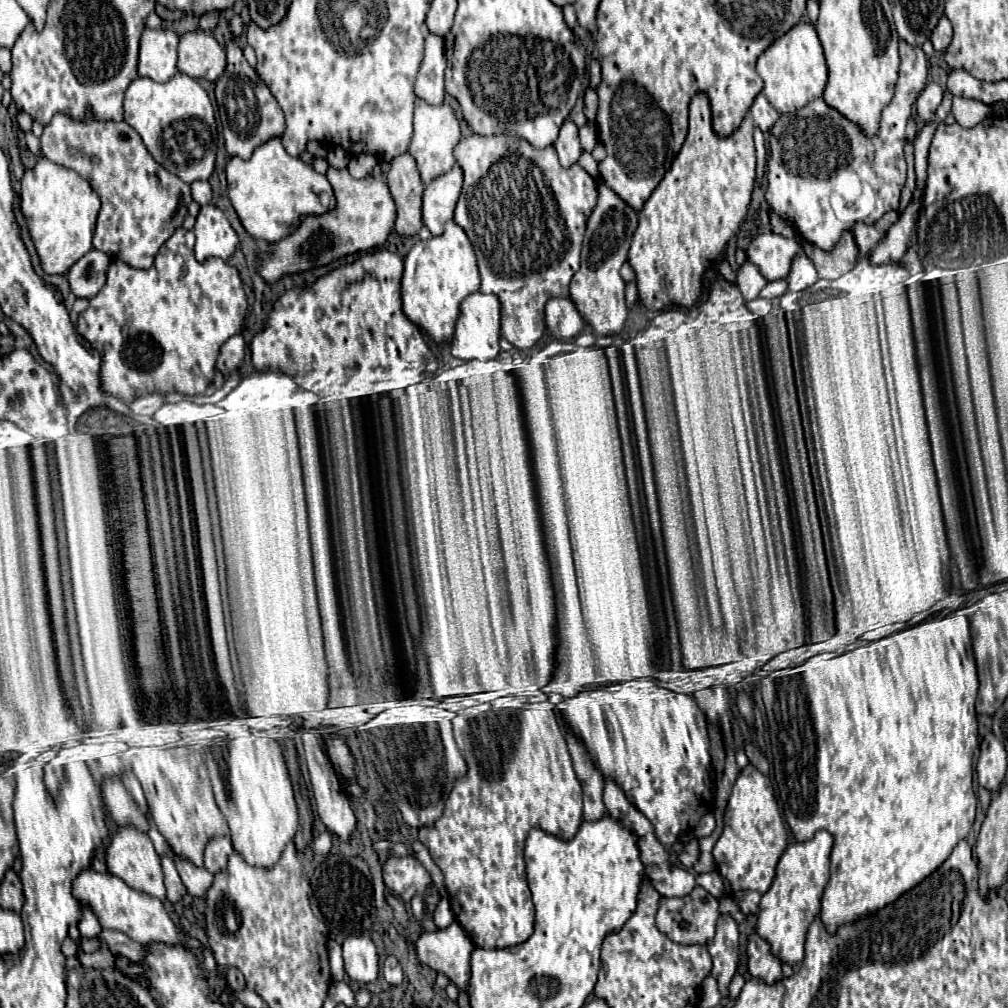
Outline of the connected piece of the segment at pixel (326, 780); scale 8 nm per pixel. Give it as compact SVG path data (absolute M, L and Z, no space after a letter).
M306 730L302 732L302 740L304 740L304 750L306 750L306 762L308 762L308 770L310 770L310 778L312 778L312 786L314 786L314 798L316 806L318 806L318 814L322 818L322 822L326 824L326 828L334 834L338 834L342 840L348 840L348 836L352 834L354 826L356 826L356 818L354 812L350 808L348 798L342 794L334 766L326 754L326 746L322 736L316 730Z

